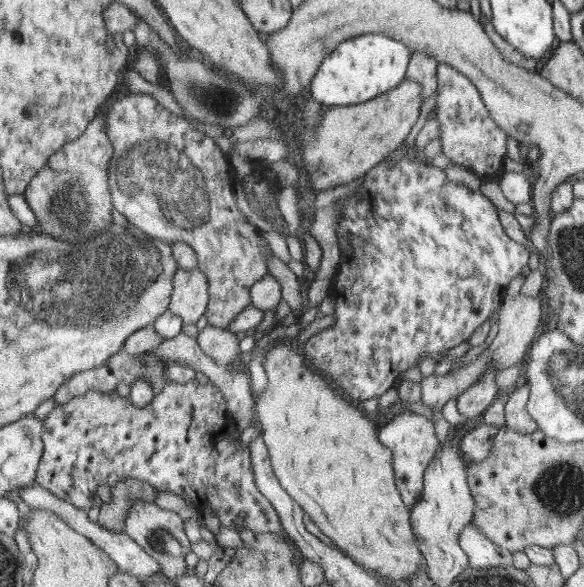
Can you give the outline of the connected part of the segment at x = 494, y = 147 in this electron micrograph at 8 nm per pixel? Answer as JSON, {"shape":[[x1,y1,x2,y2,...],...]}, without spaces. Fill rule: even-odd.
{"shape":[[438,63,437,77,434,112,437,123,441,125,441,153,458,166,469,168,482,181,495,181,498,177,503,177,508,135,490,117,477,87,466,75,445,63]]}

